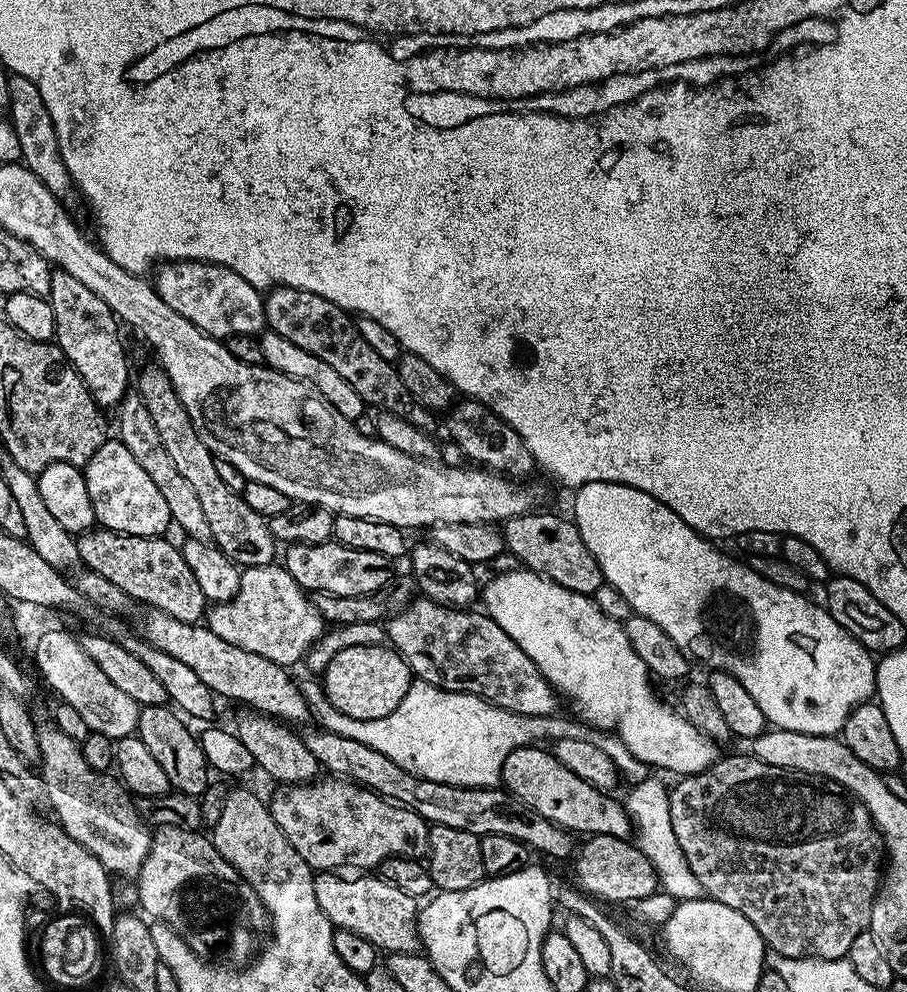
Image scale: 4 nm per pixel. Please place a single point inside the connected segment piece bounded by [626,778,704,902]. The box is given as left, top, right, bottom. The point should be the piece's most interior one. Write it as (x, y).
(648, 807)

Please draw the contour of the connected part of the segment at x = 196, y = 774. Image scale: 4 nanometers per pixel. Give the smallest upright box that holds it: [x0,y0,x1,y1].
[136,705,210,798]

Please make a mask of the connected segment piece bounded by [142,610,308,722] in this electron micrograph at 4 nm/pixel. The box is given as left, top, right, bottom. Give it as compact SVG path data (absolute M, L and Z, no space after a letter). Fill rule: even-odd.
M155 610L145 613L143 638L152 647L190 666L190 670L194 670L194 674L198 674L198 678L202 678L202 682L206 682L208 689L217 697L225 696L228 700L249 704L252 707L249 709L281 722L307 718L308 704L299 686L288 677L289 669L285 665L270 662L270 658L262 658L262 654L250 654L242 650L242 646L222 642L222 638L218 638L218 634L211 632L203 623L178 622L178 618L170 618L170 614Z

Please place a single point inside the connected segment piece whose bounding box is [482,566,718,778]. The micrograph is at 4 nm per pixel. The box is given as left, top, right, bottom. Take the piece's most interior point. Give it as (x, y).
(585, 655)

